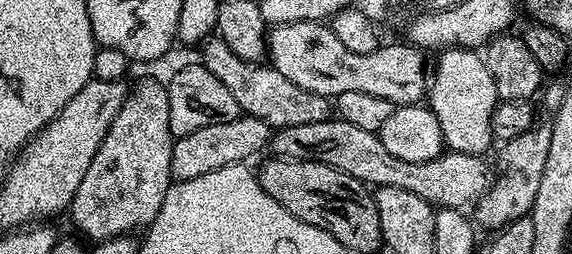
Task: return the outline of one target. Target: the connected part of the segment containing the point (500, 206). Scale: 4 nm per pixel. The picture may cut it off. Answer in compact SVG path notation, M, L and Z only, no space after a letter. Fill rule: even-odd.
M536 123L529 131L517 135L513 139L502 142L503 150L499 153L499 165L507 169L492 180L487 193L481 195L473 205L473 221L476 226L498 231L510 221L526 217L531 212L537 199L537 187L541 187L541 175L545 171L545 159L549 159L550 124Z

